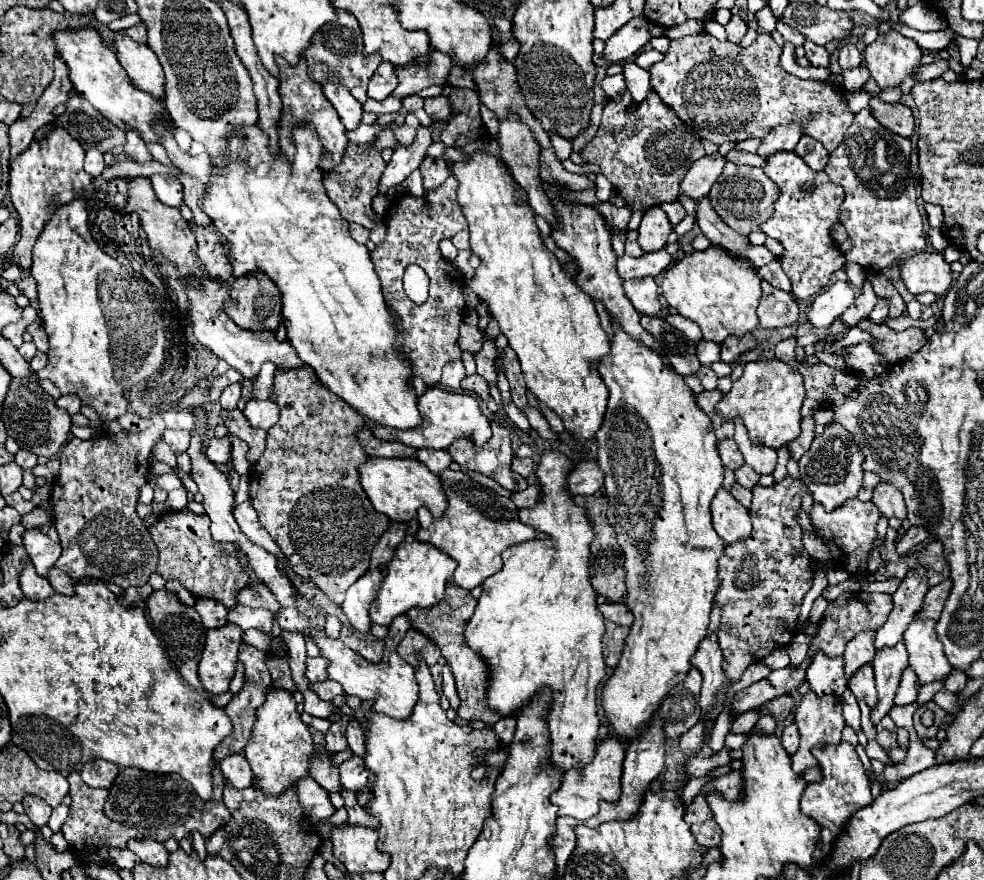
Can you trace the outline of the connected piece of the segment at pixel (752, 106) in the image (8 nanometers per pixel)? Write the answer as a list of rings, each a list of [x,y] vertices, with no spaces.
[[[700,32],[694,36],[684,36],[670,42],[670,48],[664,54],[662,62],[656,62],[650,68],[652,88],[662,96],[662,100],[680,116],[688,126],[700,134],[702,140],[722,142],[740,142],[746,138],[764,138],[770,130],[780,124],[802,122],[808,136],[822,142],[822,146],[832,152],[842,142],[846,128],[852,124],[854,114],[844,104],[844,92],[830,86],[828,82],[802,80],[782,70],[780,66],[780,46],[772,40],[770,34],[760,34],[750,46],[742,48],[732,42],[720,42],[714,36]]]

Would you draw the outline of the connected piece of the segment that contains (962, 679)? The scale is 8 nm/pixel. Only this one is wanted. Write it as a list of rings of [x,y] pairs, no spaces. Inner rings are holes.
[[[952,669],[944,688],[954,694],[959,694],[966,686],[968,677],[963,671]]]

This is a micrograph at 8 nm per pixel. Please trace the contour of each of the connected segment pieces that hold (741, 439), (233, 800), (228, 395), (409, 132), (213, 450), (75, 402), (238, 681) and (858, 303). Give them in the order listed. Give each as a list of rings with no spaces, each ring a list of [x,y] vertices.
[[[734,418],[734,424],[736,424],[734,440],[736,440],[746,464],[752,466],[758,474],[772,474],[774,466],[776,466],[776,450],[772,450],[768,446],[754,444],[748,438],[746,426],[744,426],[744,422],[740,422],[740,418]]]
[[[232,786],[224,788],[224,804],[230,812],[234,812],[242,800],[252,802],[256,798],[256,790],[252,786],[248,786],[248,790],[232,790]]]
[[[240,382],[228,386],[228,388],[222,392],[222,398],[220,398],[222,408],[236,408],[236,404],[238,404],[238,400],[240,400],[240,390],[242,390],[242,384],[240,384]]]
[[[400,124],[400,126],[396,128],[394,136],[396,136],[396,140],[398,140],[400,146],[408,146],[408,144],[412,144],[412,140],[414,140],[414,136],[416,136],[416,130],[410,128],[408,124]]]
[[[230,436],[224,438],[210,438],[210,442],[206,444],[206,454],[214,464],[228,464],[230,460],[230,450],[232,450],[232,442]]]
[[[64,394],[64,396],[60,396],[60,398],[56,400],[56,406],[68,410],[70,414],[76,414],[76,412],[80,412],[82,402],[80,402],[80,398],[76,398],[76,394]]]
[[[238,661],[235,675],[229,685],[230,692],[232,692],[232,694],[238,694],[242,689],[243,684],[244,684],[244,666],[240,661]]]
[[[864,280],[864,286],[862,286],[862,290],[858,292],[854,304],[842,314],[844,324],[846,324],[846,326],[856,326],[862,318],[868,318],[868,314],[870,314],[872,308],[876,306],[876,302],[878,302],[878,298],[876,298],[876,294],[874,294],[874,290],[872,290],[870,280]]]

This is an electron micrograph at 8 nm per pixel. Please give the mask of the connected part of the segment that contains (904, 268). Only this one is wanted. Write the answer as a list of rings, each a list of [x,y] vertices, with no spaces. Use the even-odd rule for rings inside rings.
[[[920,252],[900,264],[900,278],[912,294],[946,294],[952,282],[950,264],[938,252]]]

